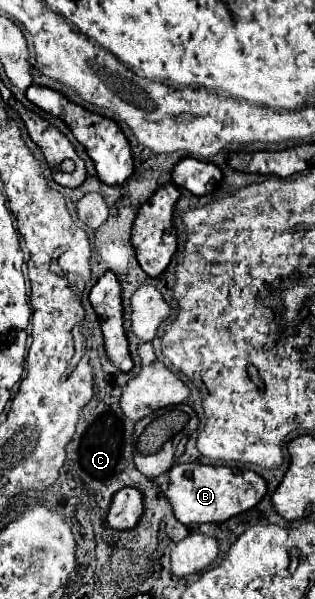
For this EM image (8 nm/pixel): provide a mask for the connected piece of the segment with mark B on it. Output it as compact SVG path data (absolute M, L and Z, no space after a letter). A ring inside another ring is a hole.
M202 463L174 465L168 471L168 477L170 487L166 491L166 497L174 507L176 519L184 525L228 521L230 517L256 507L268 491L266 481L258 473L226 465L202 465Z

